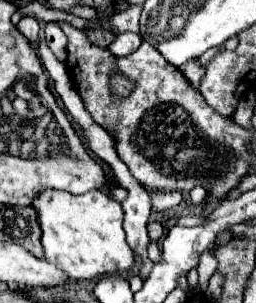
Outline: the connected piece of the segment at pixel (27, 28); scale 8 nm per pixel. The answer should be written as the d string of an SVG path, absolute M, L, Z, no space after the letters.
M21 18L21 22L17 24L17 30L29 40L31 46L35 46L39 42L39 30L41 30L41 24L35 20L35 18Z

